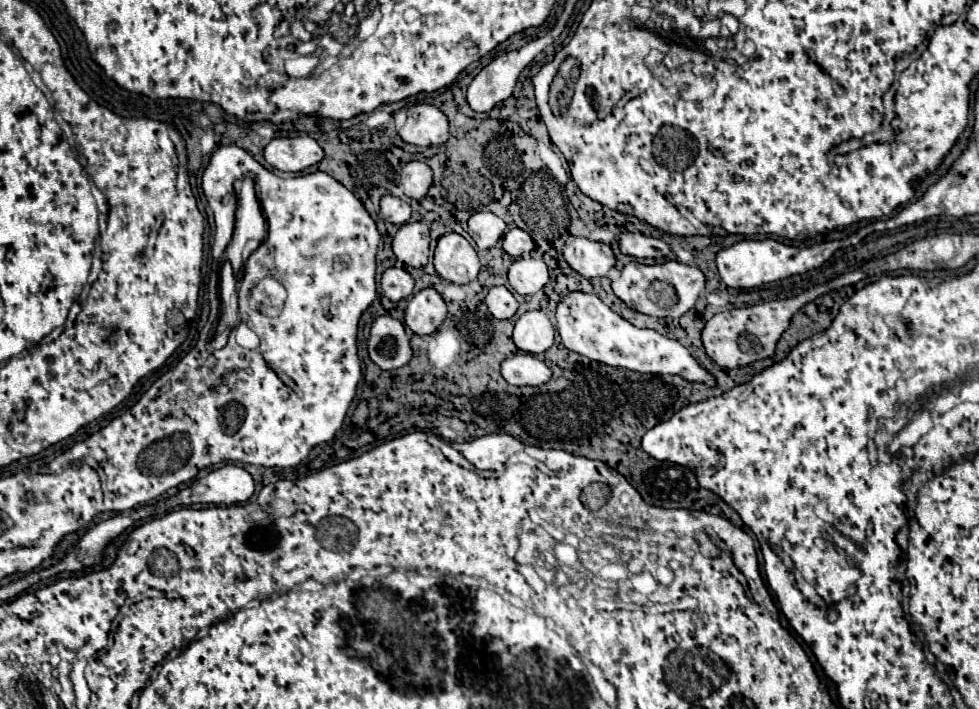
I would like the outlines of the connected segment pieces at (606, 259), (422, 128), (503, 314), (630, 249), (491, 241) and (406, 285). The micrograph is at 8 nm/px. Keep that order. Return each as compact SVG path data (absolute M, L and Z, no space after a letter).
M586 237L570 239L564 245L562 255L564 255L566 263L576 273L580 273L580 275L584 275L588 279L606 275L616 263L616 257L614 257L610 245L598 243L598 241L590 241Z
M428 103L410 107L408 119L398 133L406 143L420 145L420 147L442 145L450 137L446 115L438 107Z
M492 287L486 295L486 305L496 319L510 319L518 309L518 301L506 287Z
M622 233L618 239L620 251L636 259L664 259L670 253L670 247L662 239L654 239L642 233Z
M480 211L468 219L468 233L480 249L492 249L506 233L506 223L490 211Z
M390 267L384 271L382 279L380 279L380 285L382 285L382 291L384 295L392 301L392 303L398 303L406 297L412 295L412 289L414 289L414 279L410 277L410 273L402 267Z

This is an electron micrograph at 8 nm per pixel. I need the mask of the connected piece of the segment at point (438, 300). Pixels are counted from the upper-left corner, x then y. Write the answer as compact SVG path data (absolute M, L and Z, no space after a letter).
M432 287L416 293L406 307L406 325L416 335L432 335L446 319L446 303Z

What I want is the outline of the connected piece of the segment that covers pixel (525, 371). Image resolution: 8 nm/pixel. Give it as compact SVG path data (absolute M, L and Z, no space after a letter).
M518 353L504 359L500 365L500 373L510 385L516 385L516 387L542 385L552 377L550 367L542 359L530 353Z

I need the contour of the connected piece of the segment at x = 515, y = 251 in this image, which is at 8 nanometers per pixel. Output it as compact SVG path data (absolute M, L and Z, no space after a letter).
M510 229L504 239L502 239L502 247L508 255L512 257L522 257L522 255L528 255L532 249L534 249L534 241L532 237L522 231L522 229Z

